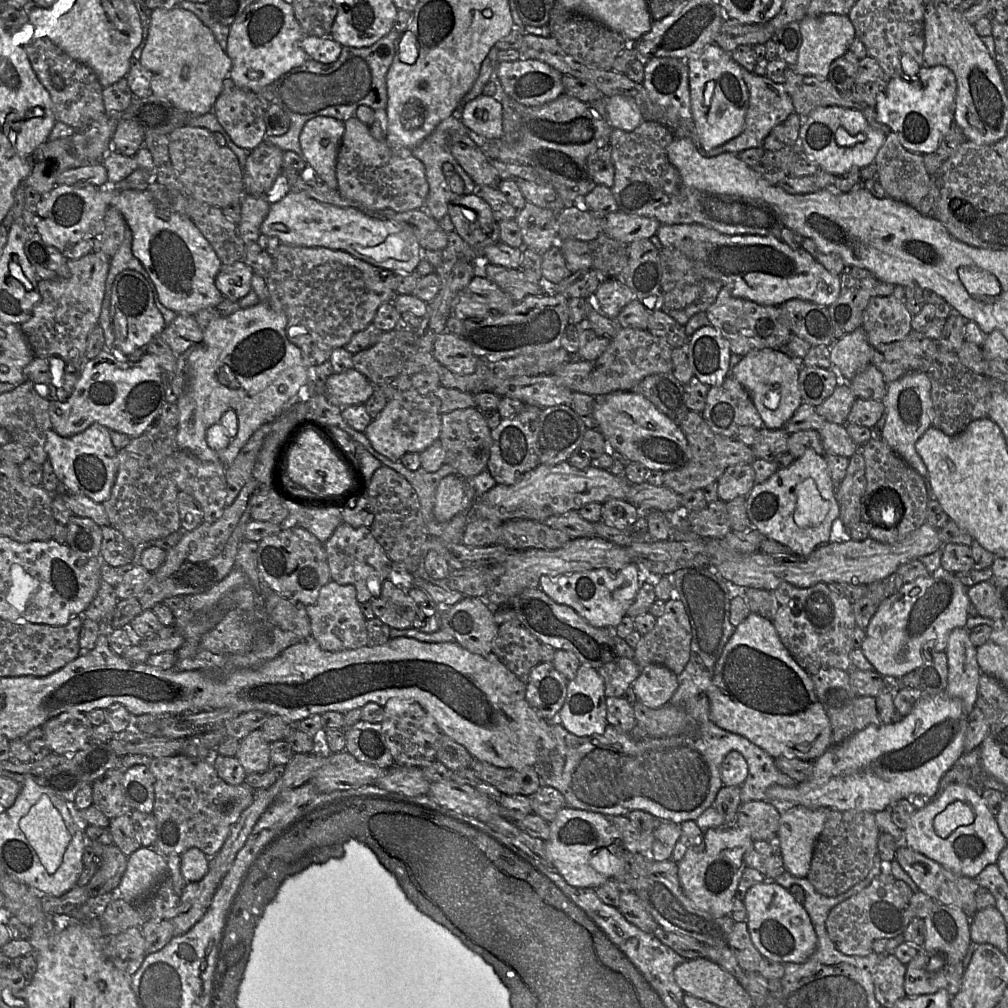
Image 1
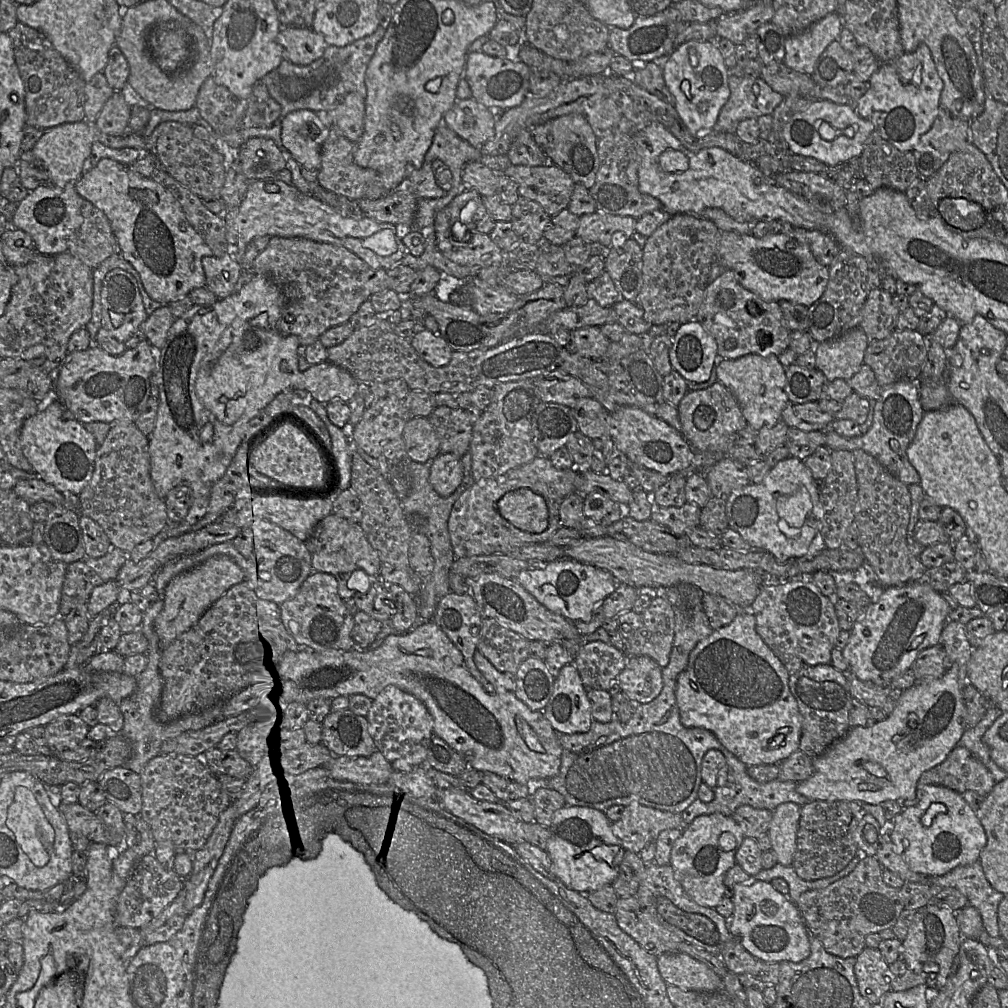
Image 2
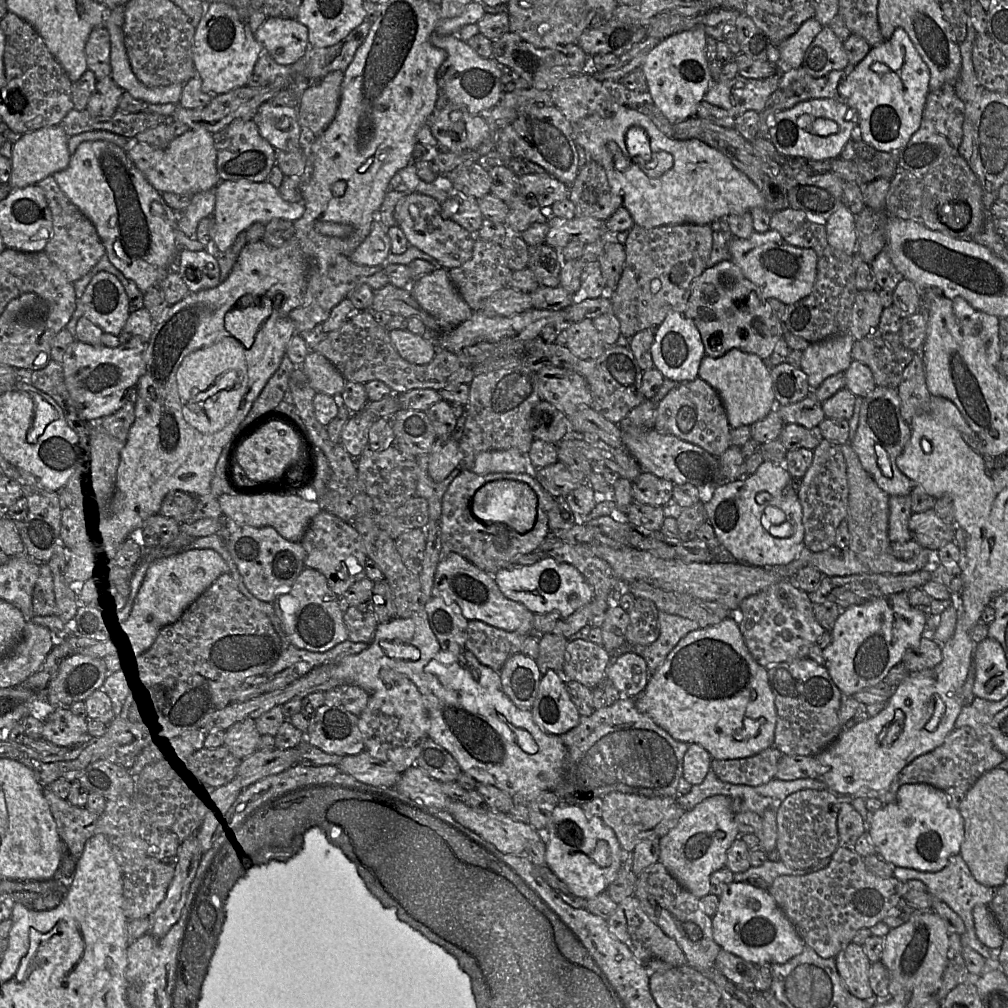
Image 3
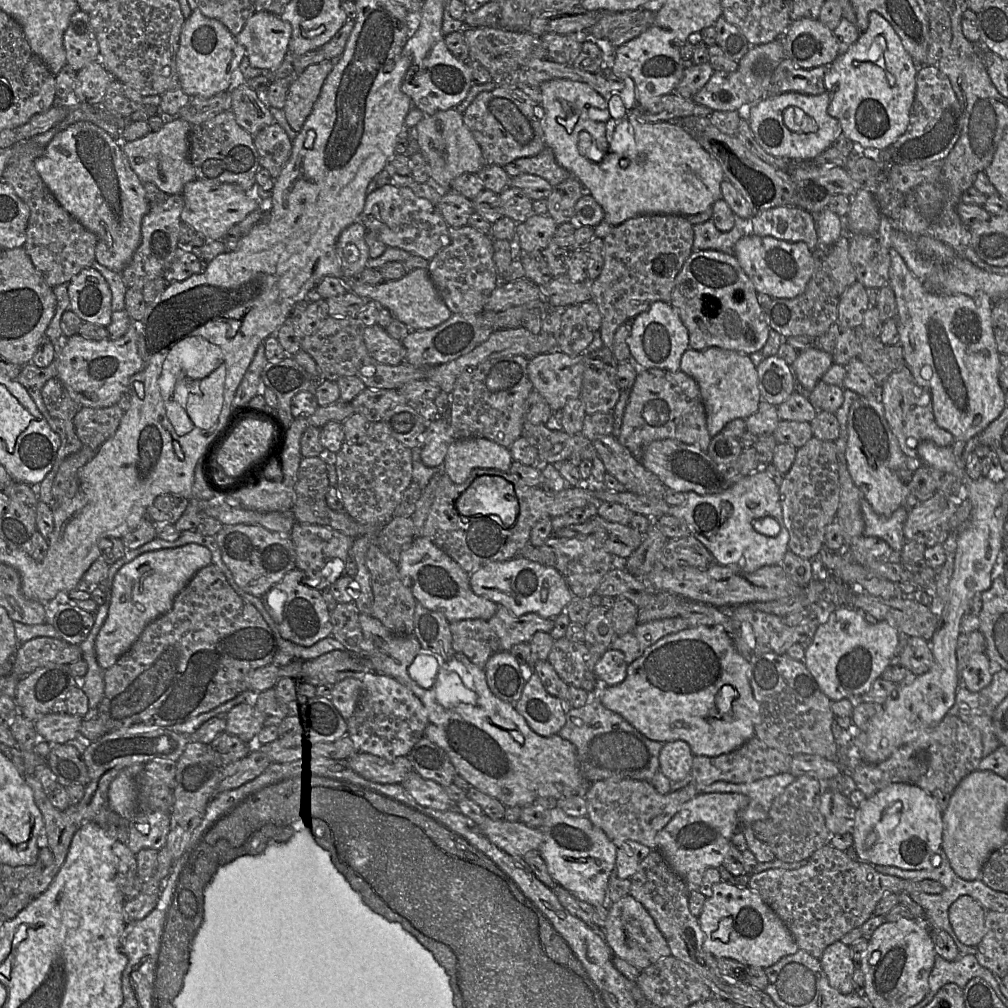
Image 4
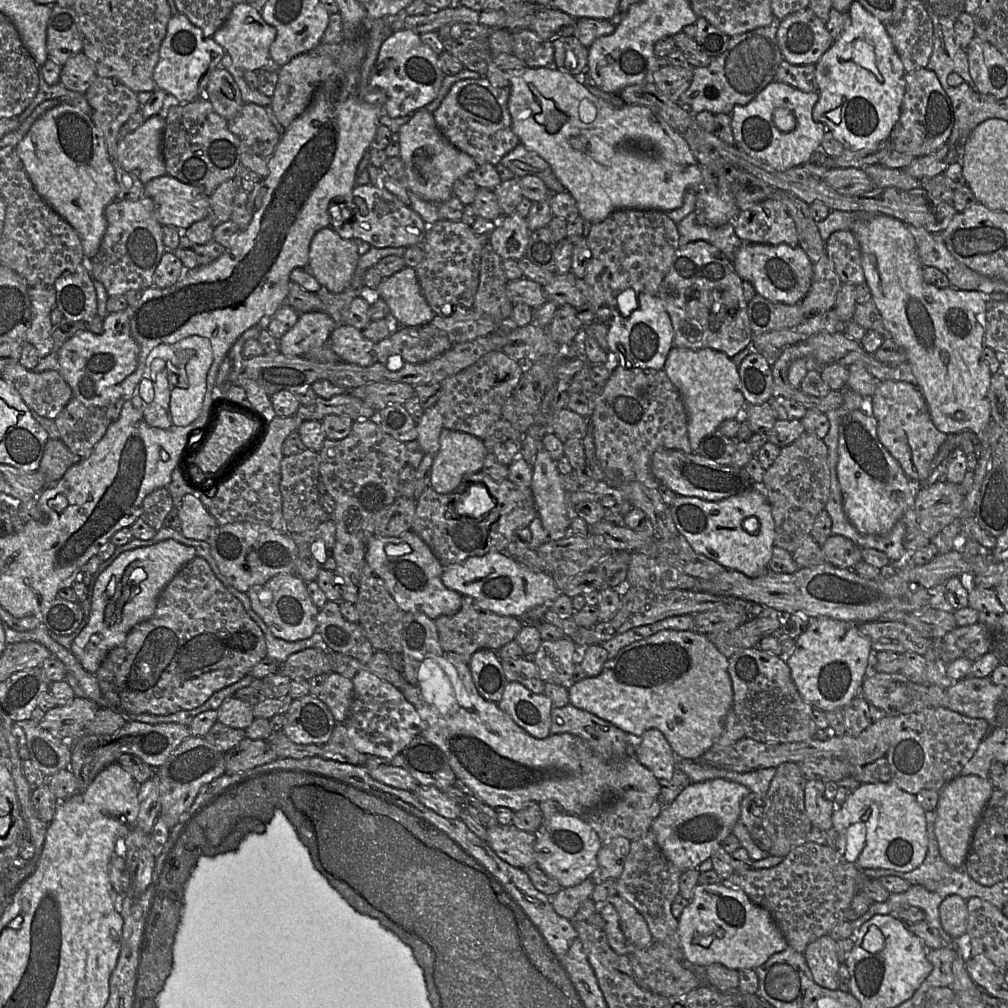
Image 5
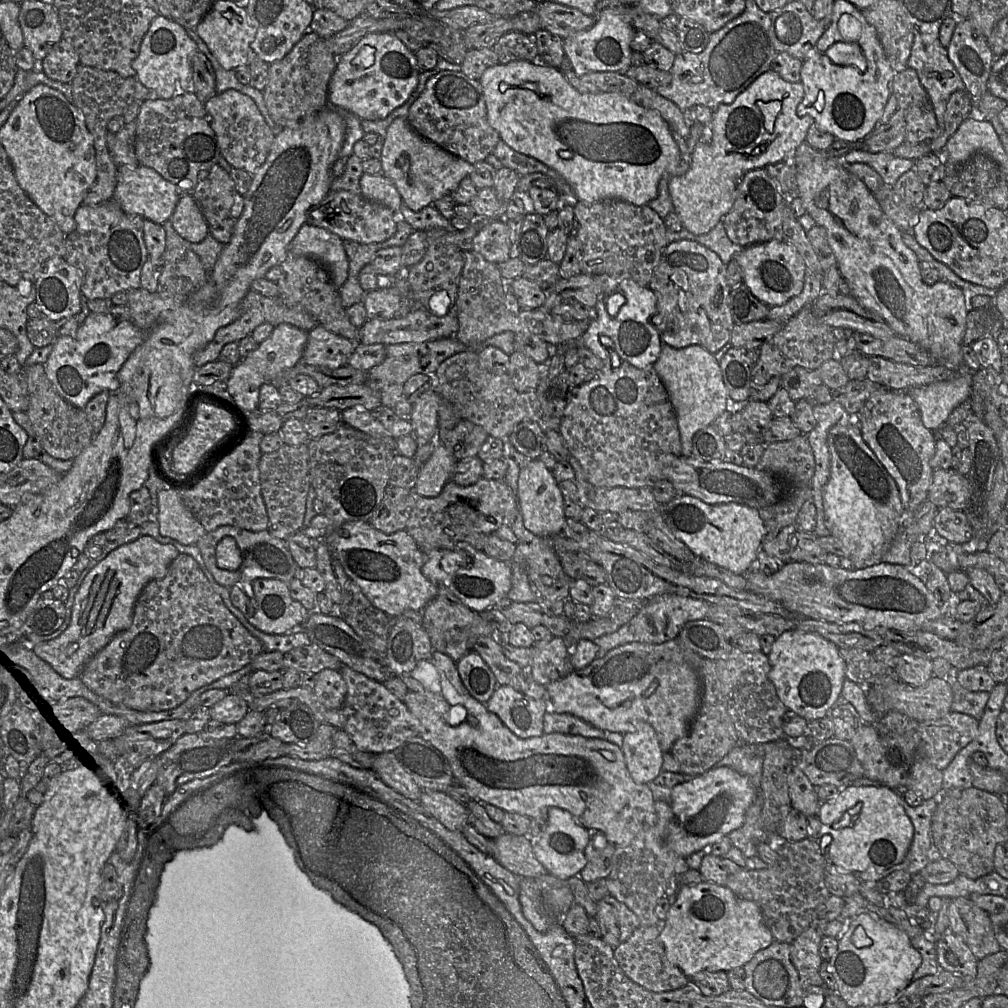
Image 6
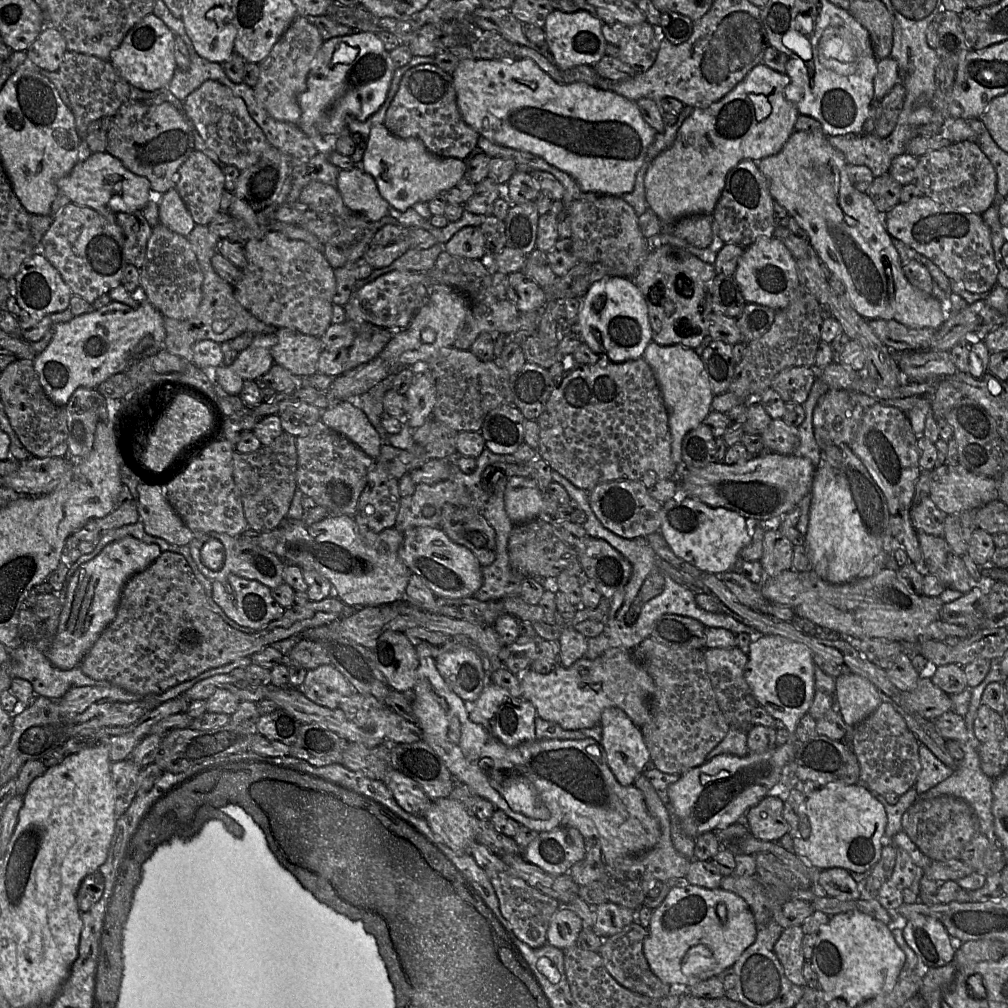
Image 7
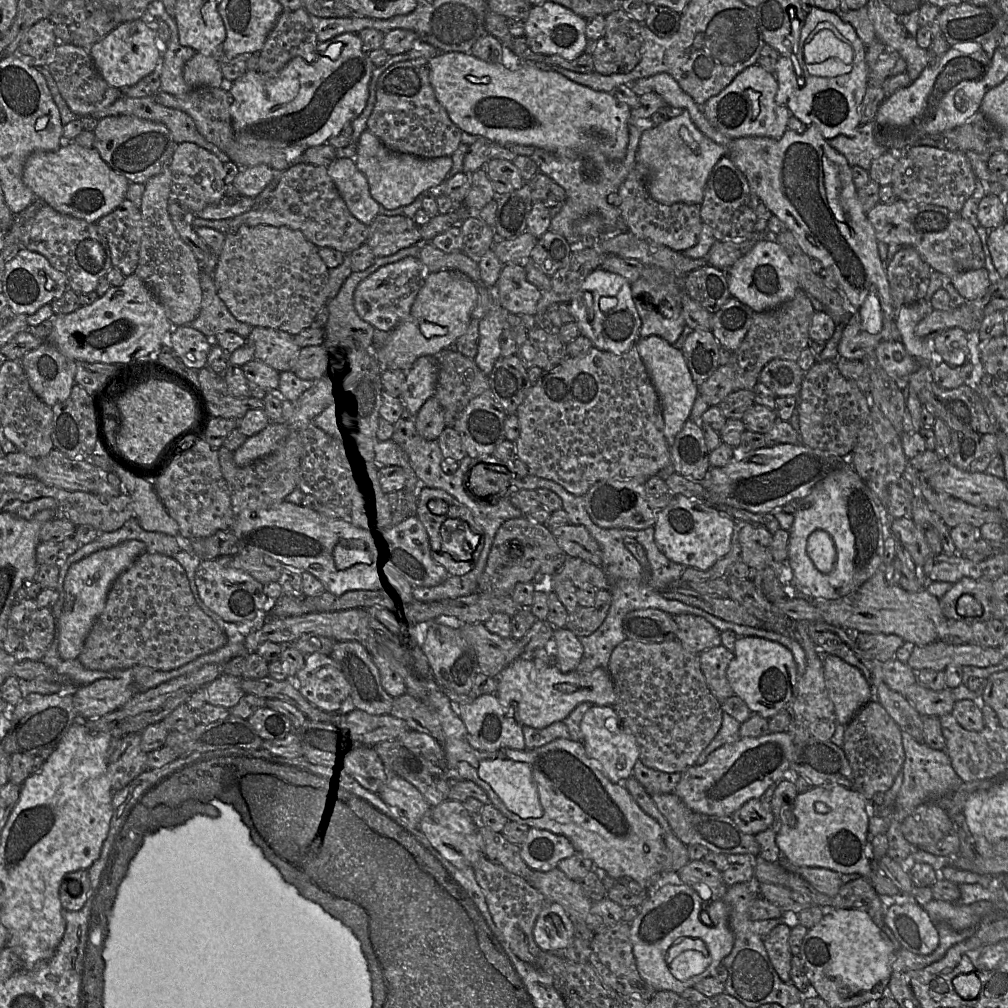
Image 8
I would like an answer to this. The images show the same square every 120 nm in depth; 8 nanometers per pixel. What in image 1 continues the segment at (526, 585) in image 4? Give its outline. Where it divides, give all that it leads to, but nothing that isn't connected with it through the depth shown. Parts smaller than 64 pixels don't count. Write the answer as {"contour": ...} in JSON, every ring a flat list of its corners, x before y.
{"contour":[[632,562,619,570,599,568,556,576,542,576,540,588,548,597,558,604,566,605,575,610,590,625,597,628,614,629,626,616,640,586,652,574,644,574,639,566]]}

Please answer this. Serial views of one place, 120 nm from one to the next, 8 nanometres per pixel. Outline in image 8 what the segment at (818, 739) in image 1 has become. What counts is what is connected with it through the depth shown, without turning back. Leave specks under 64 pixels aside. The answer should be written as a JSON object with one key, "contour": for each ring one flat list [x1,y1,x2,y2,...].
{"contour":[[520,657,507,666,498,676,498,699,512,706,516,719,524,726,545,728,563,720,581,703,613,706,616,689,607,669,597,668,590,673,578,671,562,673,555,664,537,665,529,658]]}

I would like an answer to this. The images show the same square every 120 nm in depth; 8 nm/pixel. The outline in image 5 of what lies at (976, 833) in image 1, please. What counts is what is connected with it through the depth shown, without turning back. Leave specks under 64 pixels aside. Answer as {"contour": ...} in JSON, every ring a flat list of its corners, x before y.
{"contour":[[884,783,862,784,851,792,849,797,842,805,836,807,832,816,832,828,826,831,828,832,827,846,835,848,836,851,839,854,843,855,848,862,855,863,857,867,859,867,862,870,872,868,889,869,898,872,912,871,922,864,928,850,927,822,925,812,926,811,923,809,923,807,920,806,920,804,917,802,915,795,905,792,895,785,889,785]]}

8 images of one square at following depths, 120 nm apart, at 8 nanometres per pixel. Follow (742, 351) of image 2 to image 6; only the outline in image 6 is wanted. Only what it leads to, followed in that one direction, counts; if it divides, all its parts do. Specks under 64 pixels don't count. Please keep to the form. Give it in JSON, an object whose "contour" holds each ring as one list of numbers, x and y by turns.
{"contour":[[690,240,669,243,662,252,648,288,657,298,652,323,662,343,674,348,699,345,720,360,729,347,735,323,730,309,730,285,719,256]]}

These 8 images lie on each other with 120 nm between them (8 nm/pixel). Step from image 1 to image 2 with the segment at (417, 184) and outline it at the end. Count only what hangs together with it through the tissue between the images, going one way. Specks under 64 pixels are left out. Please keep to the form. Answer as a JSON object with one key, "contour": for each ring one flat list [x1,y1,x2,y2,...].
{"contour":[[335,126,321,147,321,166,317,171,317,183,324,189,343,195,350,199,376,200,390,193,382,182,379,173,373,169,363,168,354,162,355,143,347,139]]}

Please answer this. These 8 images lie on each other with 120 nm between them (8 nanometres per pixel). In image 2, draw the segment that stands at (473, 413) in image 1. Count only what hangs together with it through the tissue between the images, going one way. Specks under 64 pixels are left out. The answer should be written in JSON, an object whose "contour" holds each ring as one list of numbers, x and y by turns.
{"contour":[[437,406,428,419,438,435,441,452,458,457,469,452,473,424,466,409]]}

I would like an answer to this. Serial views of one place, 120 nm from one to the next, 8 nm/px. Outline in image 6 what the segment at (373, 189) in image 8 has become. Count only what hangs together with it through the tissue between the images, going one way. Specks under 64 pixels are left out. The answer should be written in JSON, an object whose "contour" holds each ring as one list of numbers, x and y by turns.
{"contour":[[406,117,390,124,379,158,382,175,390,179,399,191,403,203,413,211,433,205,445,195,450,195,459,183,473,170,473,165,458,158,419,135]]}

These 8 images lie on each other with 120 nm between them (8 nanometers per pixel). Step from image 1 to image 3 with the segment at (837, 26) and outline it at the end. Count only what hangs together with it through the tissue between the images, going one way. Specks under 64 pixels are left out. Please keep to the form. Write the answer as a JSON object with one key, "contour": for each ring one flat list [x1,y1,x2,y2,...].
{"contour":[[816,19,807,20,795,34,783,40,779,46,781,66,785,68,801,68,804,54,823,25]]}

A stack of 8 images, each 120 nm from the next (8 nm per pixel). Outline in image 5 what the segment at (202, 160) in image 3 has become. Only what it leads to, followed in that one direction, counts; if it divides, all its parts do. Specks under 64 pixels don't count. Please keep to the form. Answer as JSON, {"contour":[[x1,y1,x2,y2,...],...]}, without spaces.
{"contour":[[161,113,146,119,139,128,118,141,116,154,120,166,144,184,167,174,161,153,164,128,165,115]]}

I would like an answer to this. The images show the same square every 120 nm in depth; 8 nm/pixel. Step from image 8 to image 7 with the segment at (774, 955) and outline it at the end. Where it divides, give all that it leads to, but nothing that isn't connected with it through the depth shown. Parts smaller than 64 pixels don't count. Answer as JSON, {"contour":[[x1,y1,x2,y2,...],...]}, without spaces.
{"contour":[[801,926,784,928,775,943,774,951,783,966,786,977,799,986,805,986,802,973,805,958,802,951,804,931]]}

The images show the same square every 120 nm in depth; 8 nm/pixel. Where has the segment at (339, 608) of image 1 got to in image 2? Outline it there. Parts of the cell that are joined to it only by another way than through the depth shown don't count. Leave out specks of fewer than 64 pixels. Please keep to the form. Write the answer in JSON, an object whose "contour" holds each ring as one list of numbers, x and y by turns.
{"contour":[[313,571,294,597,278,605,281,606,282,621,287,631,298,644,306,645,314,651,355,648,356,643,352,637,353,615,339,594,337,578,334,575]]}

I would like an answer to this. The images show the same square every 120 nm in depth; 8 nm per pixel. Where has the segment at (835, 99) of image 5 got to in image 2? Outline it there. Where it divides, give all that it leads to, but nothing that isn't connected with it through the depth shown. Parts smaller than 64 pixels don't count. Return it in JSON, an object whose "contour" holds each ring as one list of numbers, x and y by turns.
{"contour":[[920,44,914,52,905,52,889,63,880,64,868,82,867,92,859,99,856,112,873,124,875,132,882,139,900,151,912,152,921,136,931,128,939,113,942,90,943,81,937,72,930,50,925,44]]}

